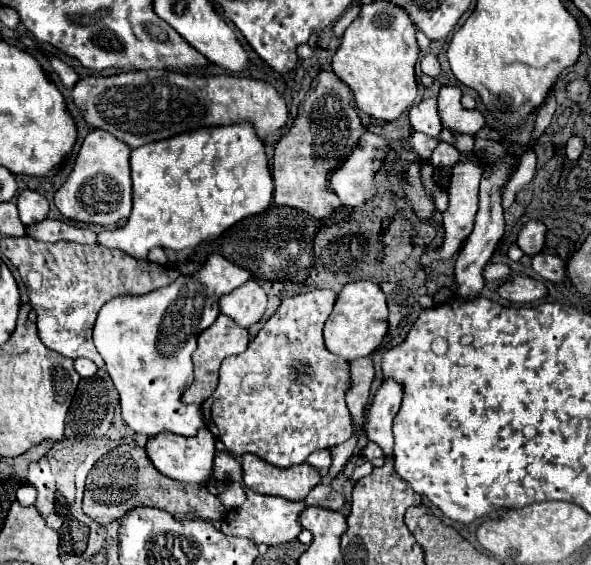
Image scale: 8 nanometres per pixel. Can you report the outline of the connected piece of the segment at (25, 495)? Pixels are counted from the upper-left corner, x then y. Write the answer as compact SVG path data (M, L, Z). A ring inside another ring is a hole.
M24 481L20 487L18 487L18 491L16 491L16 499L20 501L20 505L34 505L34 501L36 501L36 489L34 489L34 485L32 483L28 483L28 481Z

